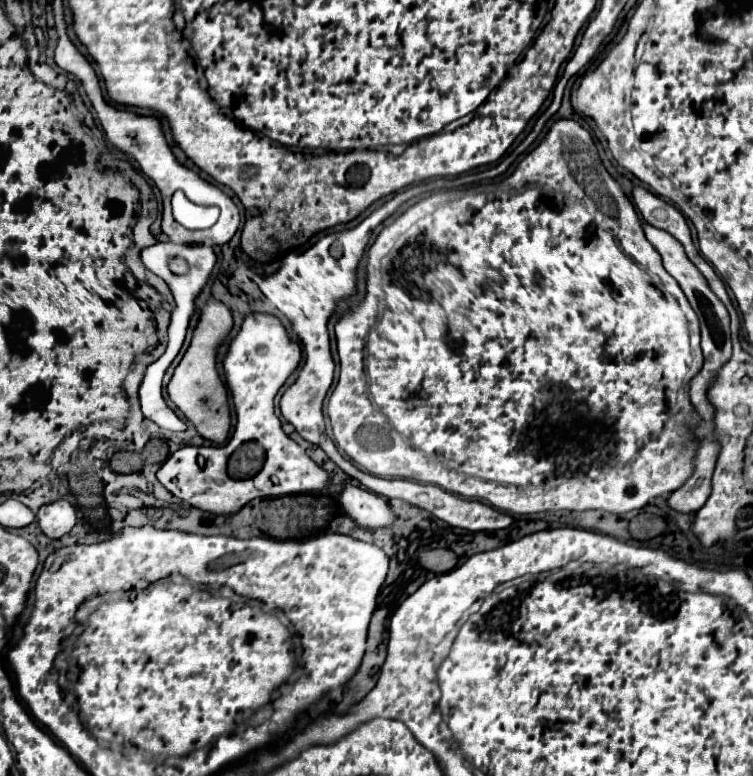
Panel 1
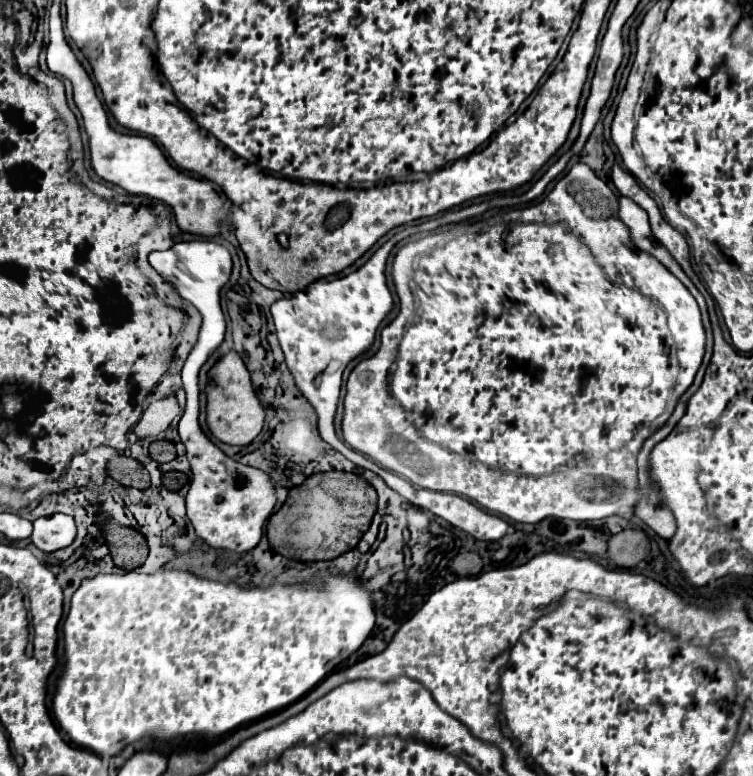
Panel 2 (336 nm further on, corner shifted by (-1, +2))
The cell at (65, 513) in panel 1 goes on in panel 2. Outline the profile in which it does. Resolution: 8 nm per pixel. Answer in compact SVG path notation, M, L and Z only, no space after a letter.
M62 513L50 515L50 517L40 517L34 521L34 533L32 533L32 543L44 551L52 553L58 549L68 547L76 537L76 525L74 519Z

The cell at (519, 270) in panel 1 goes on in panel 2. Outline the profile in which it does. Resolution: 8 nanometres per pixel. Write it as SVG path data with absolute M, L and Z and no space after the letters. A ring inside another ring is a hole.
M576 163L570 169L570 173L556 183L556 187L542 203L520 209L520 215L516 213L516 217L514 215L498 217L496 225L492 225L490 229L484 219L459 223L428 235L420 241L404 245L394 257L392 265L396 293L400 297L400 313L386 329L382 329L380 351L374 357L360 361L348 377L346 383L348 393L344 399L344 419L342 419L344 441L352 449L376 461L380 467L394 471L400 477L406 477L418 487L430 491L454 493L472 499L484 510L518 523L540 523L546 517L587 522L590 519L604 519L616 515L622 509L632 509L632 505L636 505L636 457L640 445L646 441L646 437L654 433L654 429L660 429L666 423L678 399L692 385L705 354L706 335L700 319L698 303L694 301L692 294L658 261L652 261L652 257L634 249L632 241L628 239L628 233L620 231L622 225L624 223L618 219L618 197L610 191L610 187L604 181L600 181L594 175L592 169L588 169L588 165ZM584 185L588 185L588 193L576 191L582 189ZM576 193L582 195L580 197L582 203L576 201L578 199ZM562 219L568 219L566 225L576 235L572 235L564 227ZM578 239L584 241L588 249ZM444 243L448 245L442 247ZM438 245L442 249L434 249ZM622 281L628 287L622 285ZM636 289L640 289L644 295ZM668 327L672 335L668 333ZM674 341L676 341L676 349L674 349ZM394 359L398 369L392 373L388 383L388 375ZM562 465L578 465L580 469L562 467Z

